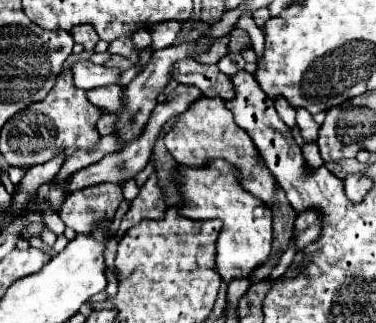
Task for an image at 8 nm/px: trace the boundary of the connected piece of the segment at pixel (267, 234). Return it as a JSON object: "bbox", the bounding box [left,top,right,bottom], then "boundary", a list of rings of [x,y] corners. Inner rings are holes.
{"bbox":[175,161,271,283],"boundary":[[[213,161],[205,169],[177,165],[177,171],[175,183],[181,193],[181,215],[195,221],[219,219],[223,223],[217,239],[217,273],[227,283],[235,277],[249,277],[251,269],[271,253],[271,209],[241,187],[235,169],[227,161]]]}

